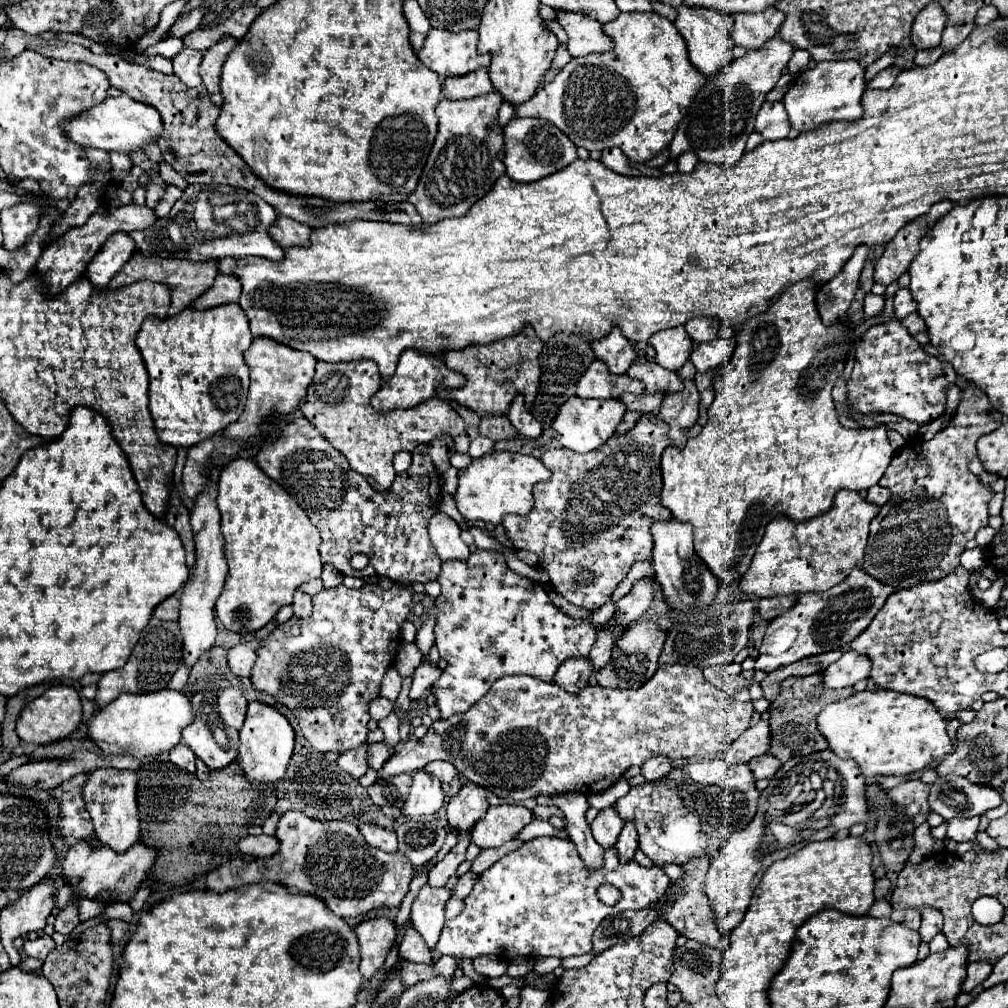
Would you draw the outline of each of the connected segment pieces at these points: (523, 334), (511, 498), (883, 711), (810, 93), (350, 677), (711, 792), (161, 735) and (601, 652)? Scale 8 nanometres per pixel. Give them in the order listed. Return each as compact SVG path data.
M527 324L519 334L513 334L511 338L495 340L489 344L471 344L459 350L445 350L443 360L449 368L459 370L465 374L467 382L463 388L447 388L441 386L437 390L437 396L443 400L457 400L463 406L469 406L471 410L485 414L505 414L509 410L509 404L515 394L525 396L525 404L531 406L535 400L537 388L539 388L539 354L543 350L541 338L535 334L533 326Z
M491 452L475 458L469 468L459 472L459 486L455 492L455 502L465 520L483 520L489 524L499 524L505 514L525 516L533 508L531 488L535 482L549 480L551 474L539 458L525 456L519 452Z
M893 690L857 692L847 700L825 706L817 724L819 732L829 742L829 748L839 758L855 760L865 776L911 774L931 766L951 752L947 720L939 714L933 702L913 694Z
M856 60L822 61L813 70L805 70L799 76L801 82L793 82L787 90L783 104L789 114L789 122L795 130L807 132L821 124L835 120L857 120L863 114L863 92L865 84L865 68Z
M343 584L321 590L313 596L311 618L293 616L285 624L279 624L277 630L267 640L263 640L251 674L253 686L257 690L275 694L281 704L295 712L303 736L315 750L335 750L341 754L351 748L359 748L365 744L369 734L369 702L379 696L379 684L383 680L385 668L393 664L395 648L401 642L399 624L411 612L411 596L413 588L399 584L389 590L383 590L379 584L365 584L359 590L351 590Z
M703 758L697 762L675 766L665 778L631 788L627 796L615 802L615 808L623 820L635 822L639 834L639 848L655 864L681 864L697 856L715 856L721 846L725 846L725 838L729 838L733 830L741 830L751 822L757 810L757 798L759 792L747 764L727 764L723 758Z
M159 690L153 694L119 694L113 702L99 708L87 722L89 738L103 754L129 752L133 756L153 756L169 752L181 740L181 730L193 722L189 698L177 690Z
M599 628L597 630L597 640L595 640L595 644L593 644L591 652L589 652L589 656L593 658L593 668L595 670L599 670L599 666L605 666L605 662L609 662L611 650L617 644L615 640L621 634L623 634L623 630L621 632L611 632L611 628L609 630L607 628Z

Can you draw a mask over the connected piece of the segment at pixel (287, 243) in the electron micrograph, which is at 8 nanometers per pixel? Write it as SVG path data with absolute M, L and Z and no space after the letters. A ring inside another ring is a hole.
M279 216L277 226L273 226L273 240L285 248L293 248L293 246L305 248L311 244L309 238L311 238L311 228L293 218Z

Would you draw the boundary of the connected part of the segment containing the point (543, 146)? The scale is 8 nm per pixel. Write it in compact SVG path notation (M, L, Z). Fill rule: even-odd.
M513 118L503 128L505 132L505 158L507 176L517 182L535 182L553 172L563 170L577 158L575 144L549 120L541 118Z

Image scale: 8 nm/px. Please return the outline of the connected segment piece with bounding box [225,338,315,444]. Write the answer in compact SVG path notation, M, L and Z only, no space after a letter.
M257 338L245 352L245 360L251 368L251 386L249 386L247 404L239 420L229 424L229 428L225 430L225 436L251 444L251 438L261 434L259 430L261 420L271 416L273 410L279 410L285 416L297 410L301 398L305 398L307 394L307 386L315 376L315 358L311 354L279 344L273 338Z

